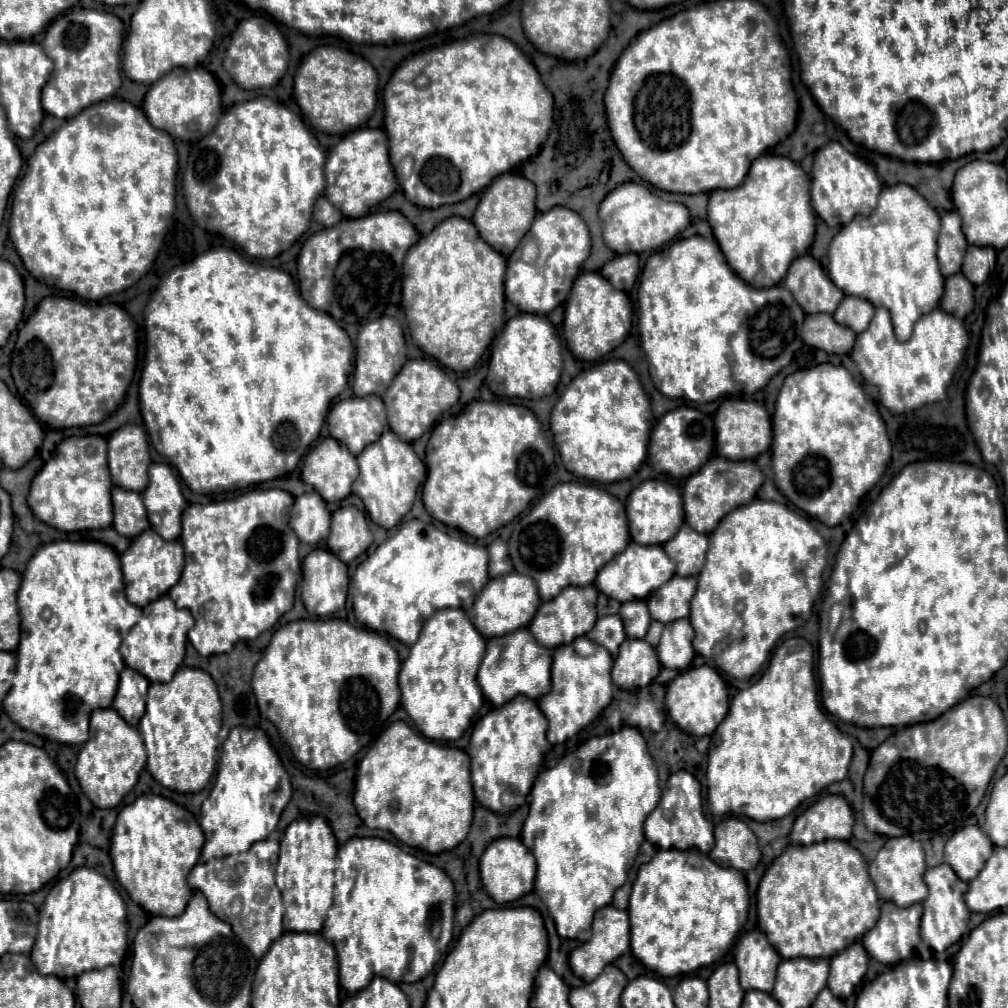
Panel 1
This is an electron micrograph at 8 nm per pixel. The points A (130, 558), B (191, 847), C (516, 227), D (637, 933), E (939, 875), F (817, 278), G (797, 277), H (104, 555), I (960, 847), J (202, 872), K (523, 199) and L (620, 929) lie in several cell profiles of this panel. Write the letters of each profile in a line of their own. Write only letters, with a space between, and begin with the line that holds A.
A
B
C K
D
E
F G
H
I
J
L

